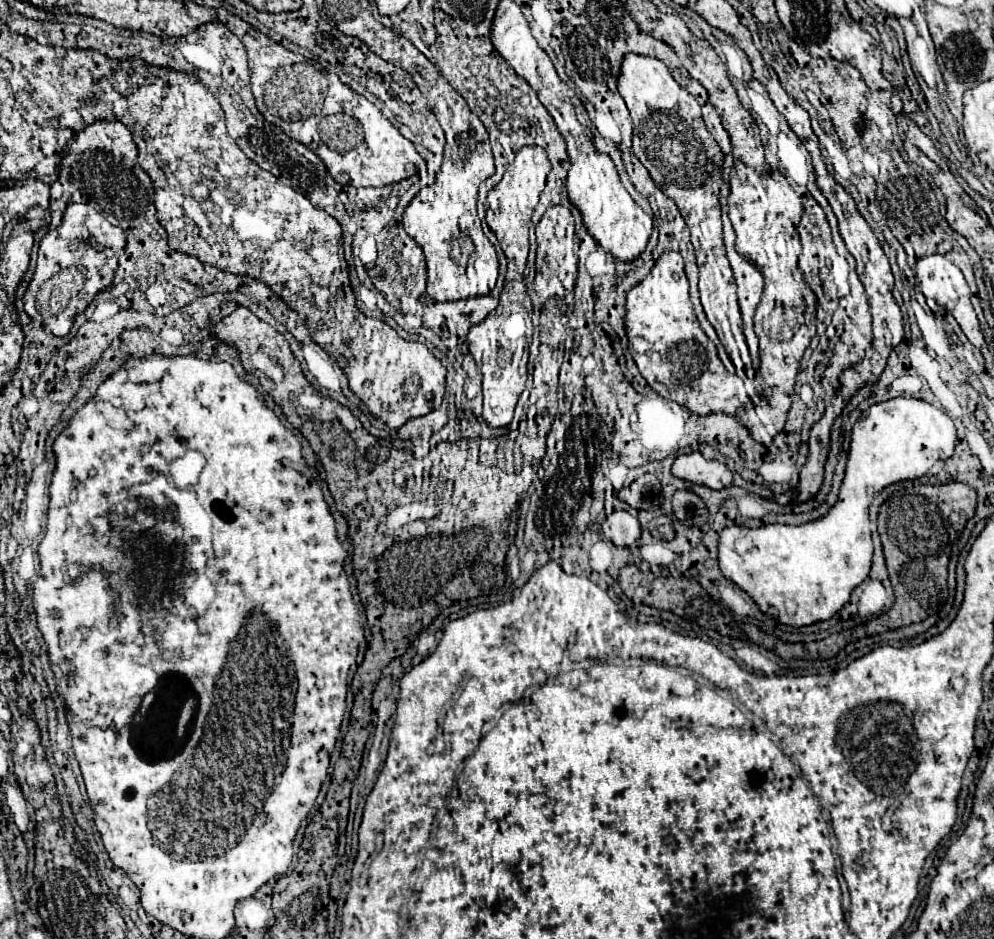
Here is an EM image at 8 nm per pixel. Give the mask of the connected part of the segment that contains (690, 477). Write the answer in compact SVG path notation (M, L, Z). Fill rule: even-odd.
M701 453L677 457L671 467L671 473L679 479L699 483L709 489L719 489L719 463L707 461Z

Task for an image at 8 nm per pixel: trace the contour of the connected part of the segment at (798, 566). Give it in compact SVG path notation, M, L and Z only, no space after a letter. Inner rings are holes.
M895 397L885 403L873 405L853 427L847 471L835 507L829 509L825 517L797 527L793 525L765 525L759 529L737 525L725 527L725 531L721 531L719 537L721 573L725 575L725 579L741 587L765 615L775 617L783 625L803 627L831 619L849 601L851 591L857 585L861 585L863 579L869 575L873 557L869 507L875 495L879 495L891 483L923 477L933 467L935 461L945 461L953 455L955 441L957 431L949 415L923 399Z

